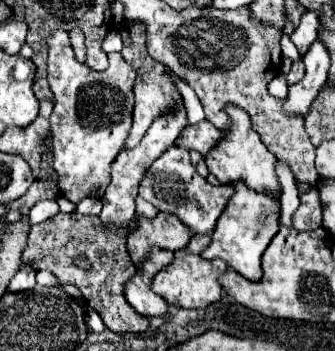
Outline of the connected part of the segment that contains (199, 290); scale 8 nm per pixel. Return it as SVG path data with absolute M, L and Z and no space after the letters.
M194 234L186 248L174 252L172 264L168 264L164 270L160 270L160 272L154 276L154 280L152 280L152 290L154 290L158 296L162 296L168 304L180 304L182 308L206 308L206 306L218 302L218 300L222 298L222 286L218 284L218 276L220 276L228 266L226 266L222 260L204 260L204 258L200 256L200 252L202 252L208 244L210 244L210 236Z

